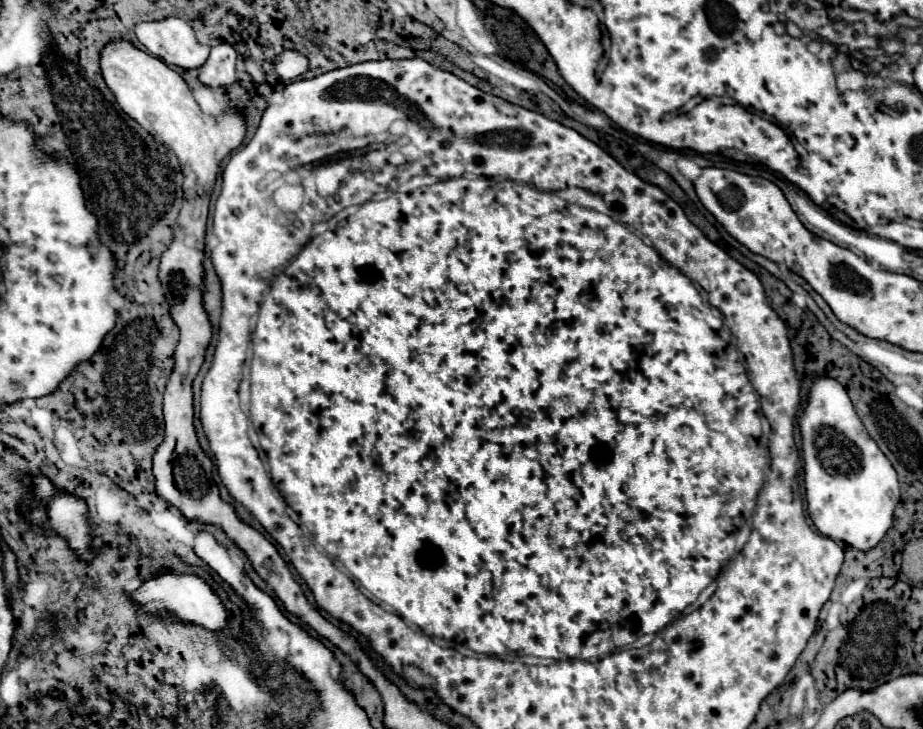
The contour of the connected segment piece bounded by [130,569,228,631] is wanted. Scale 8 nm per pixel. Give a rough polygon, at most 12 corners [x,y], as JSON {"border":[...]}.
{"border":[[168,569],[130,593],[152,615],[174,613],[210,631],[228,621],[196,575]]}

